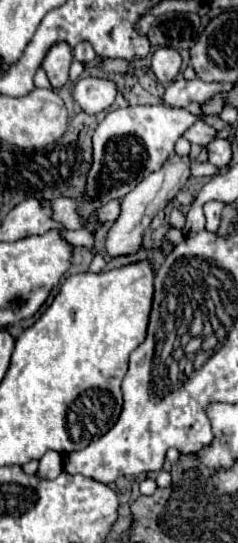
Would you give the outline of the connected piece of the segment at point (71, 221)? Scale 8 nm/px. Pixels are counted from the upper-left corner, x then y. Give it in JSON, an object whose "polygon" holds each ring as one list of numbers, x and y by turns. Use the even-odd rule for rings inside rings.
{"polygon":[[59,197,59,199,53,199,51,201,53,205,53,217,57,221,61,221,67,229,81,229,81,219,77,217,77,201,75,199,65,199,65,197]]}

